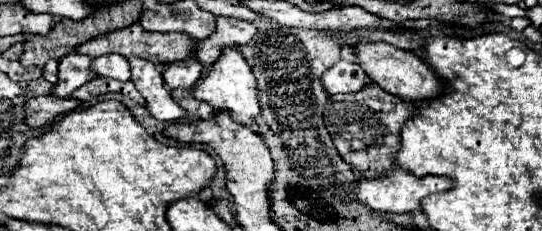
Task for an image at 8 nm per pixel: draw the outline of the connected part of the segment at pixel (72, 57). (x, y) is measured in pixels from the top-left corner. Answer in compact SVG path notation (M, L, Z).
M71 52L59 60L59 82L53 90L59 98L69 98L79 86L99 78L95 72L91 72L91 56L83 56L77 52Z

